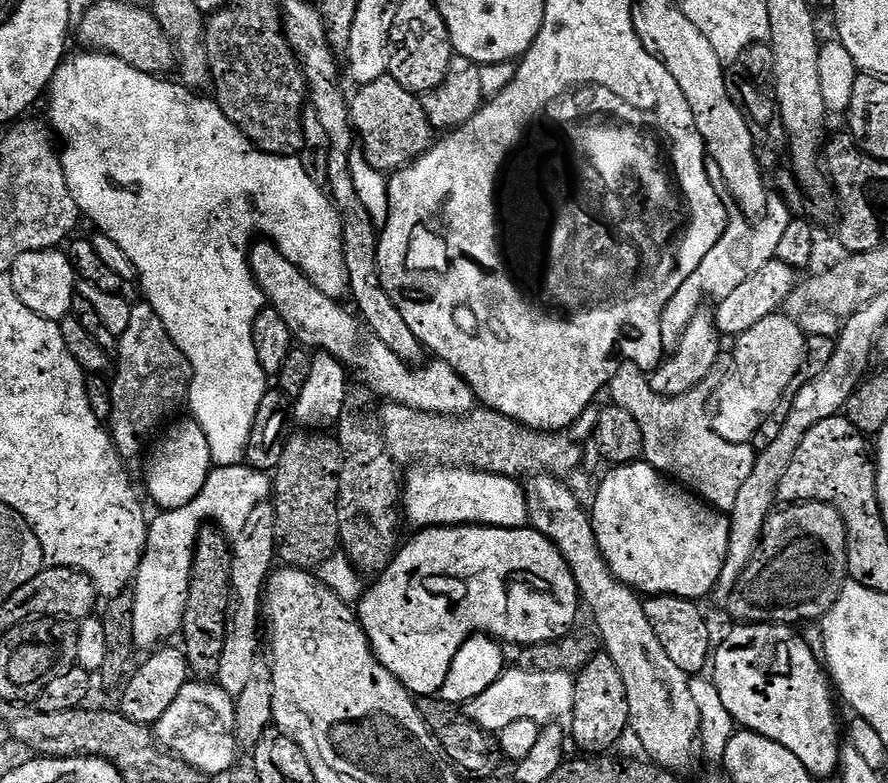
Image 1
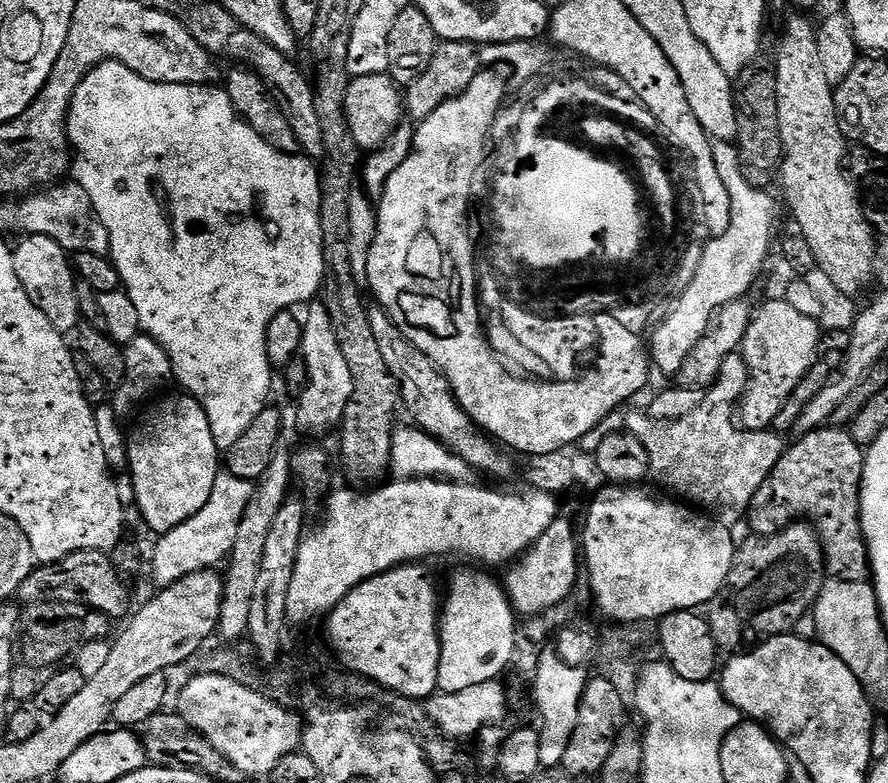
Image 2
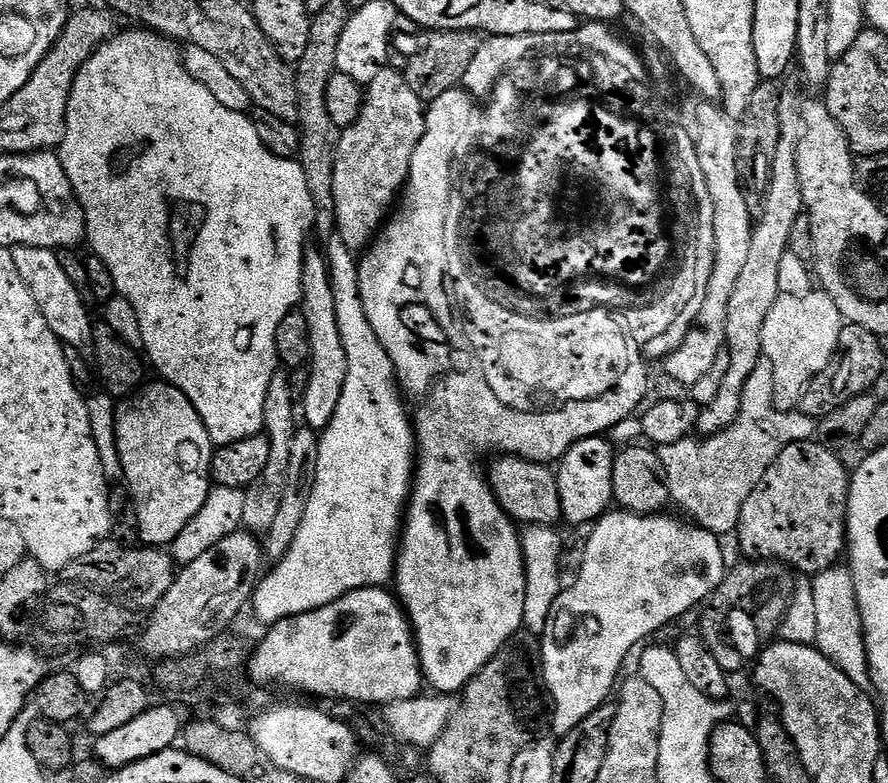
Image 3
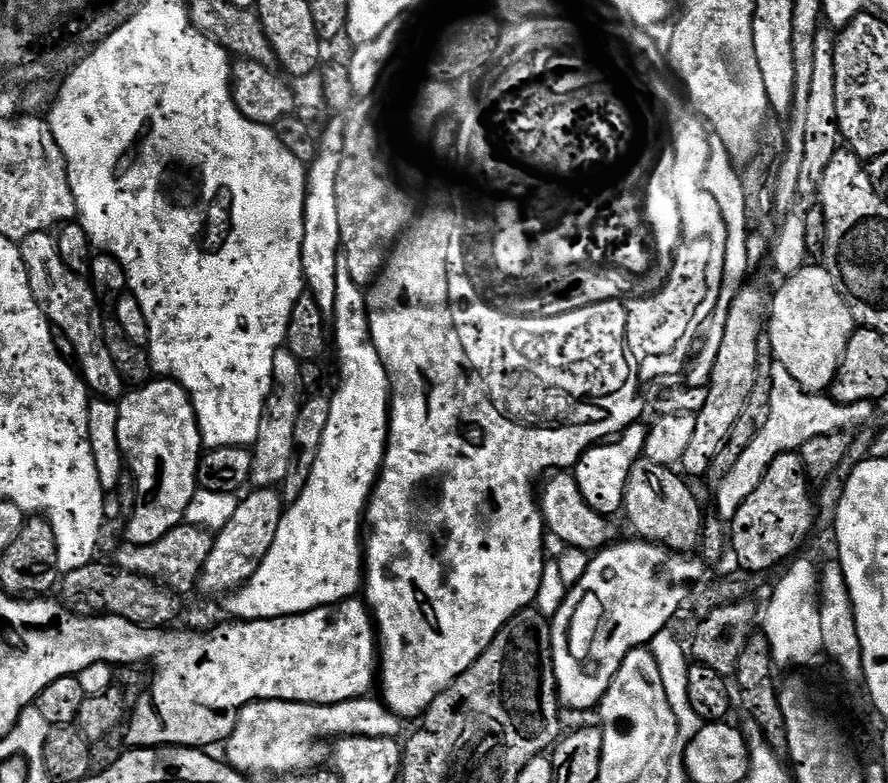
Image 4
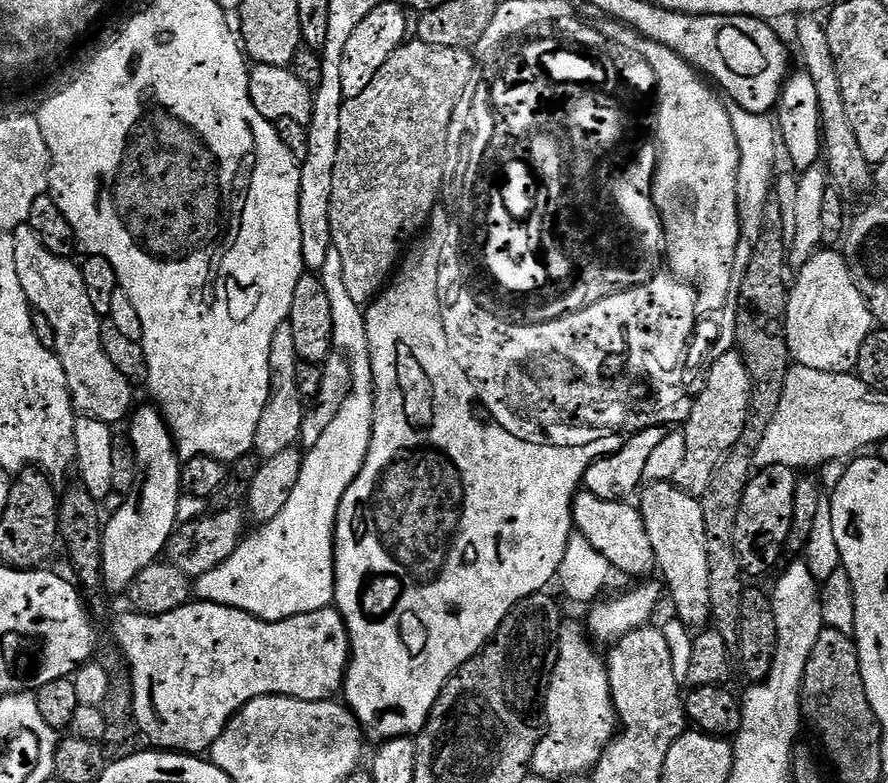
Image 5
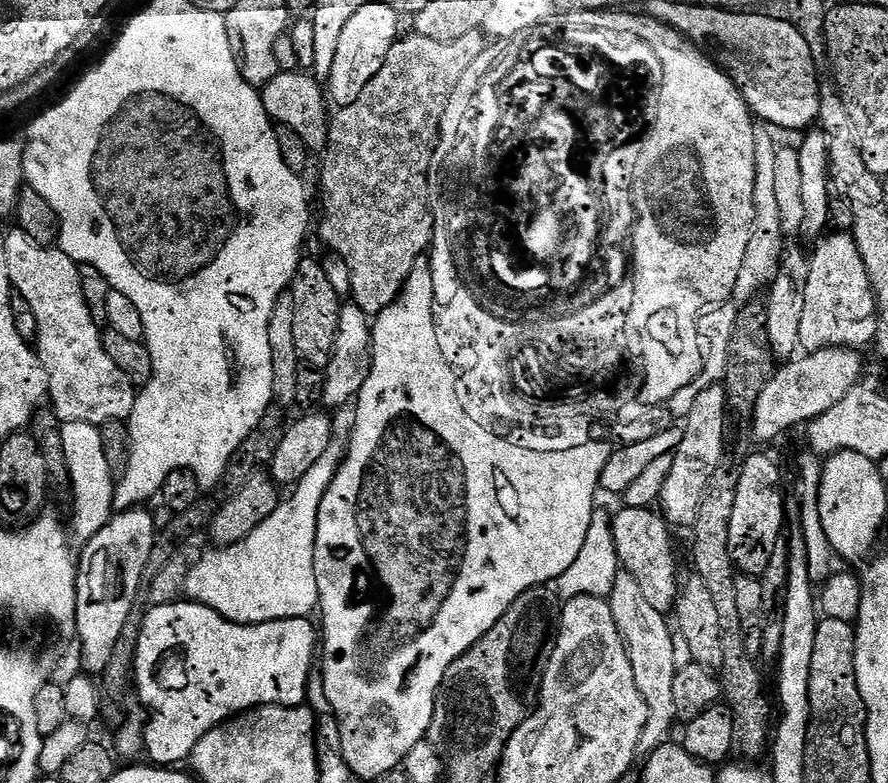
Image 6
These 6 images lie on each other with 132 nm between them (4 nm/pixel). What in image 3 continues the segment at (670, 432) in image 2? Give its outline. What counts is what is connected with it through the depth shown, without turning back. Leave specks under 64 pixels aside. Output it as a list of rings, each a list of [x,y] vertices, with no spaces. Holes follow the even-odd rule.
[[[761,359],[758,366],[754,366],[754,372],[746,382],[742,392],[742,410],[738,418],[726,430],[722,430],[717,436],[707,438],[689,438],[679,440],[673,444],[659,445],[658,451],[662,458],[662,466],[666,470],[666,482],[670,486],[672,495],[671,503],[677,504],[685,517],[691,518],[699,527],[712,532],[715,536],[724,538],[726,534],[735,533],[740,526],[742,506],[750,494],[754,494],[754,486],[762,482],[762,474],[770,470],[774,458],[786,450],[794,442],[813,439],[816,435],[817,421],[806,413],[793,410],[791,412],[780,411],[776,401],[776,386],[772,364]]]

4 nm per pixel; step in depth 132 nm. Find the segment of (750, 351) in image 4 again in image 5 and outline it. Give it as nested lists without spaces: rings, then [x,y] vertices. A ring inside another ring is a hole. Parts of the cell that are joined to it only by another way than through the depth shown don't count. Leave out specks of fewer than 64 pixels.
[[[739,351],[720,352],[712,364],[712,373],[700,393],[695,393],[693,409],[687,421],[682,424],[686,438],[686,458],[678,466],[671,483],[697,498],[703,497],[714,474],[723,464],[729,452],[735,448],[738,438],[744,433],[744,422],[752,401],[752,373]]]

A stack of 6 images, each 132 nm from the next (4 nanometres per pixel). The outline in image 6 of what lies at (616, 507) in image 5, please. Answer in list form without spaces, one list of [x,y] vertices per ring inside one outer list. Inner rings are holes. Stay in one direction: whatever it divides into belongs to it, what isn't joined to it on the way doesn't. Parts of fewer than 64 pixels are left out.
[[[621,507],[621,512],[611,517],[613,540],[617,558],[623,571],[628,572],[642,586],[642,595],[654,610],[668,614],[673,611],[680,593],[682,573],[676,565],[676,548],[672,545],[670,525],[659,511],[651,507]]]

